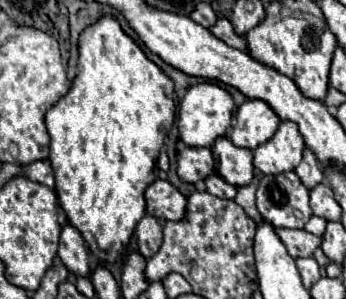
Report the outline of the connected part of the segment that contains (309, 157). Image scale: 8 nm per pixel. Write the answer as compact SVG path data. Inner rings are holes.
M305 147L303 161L297 165L295 173L299 175L299 179L303 181L303 185L307 189L313 189L315 185L319 185L323 181L323 167L321 167L319 159L315 157L315 153L309 147Z

